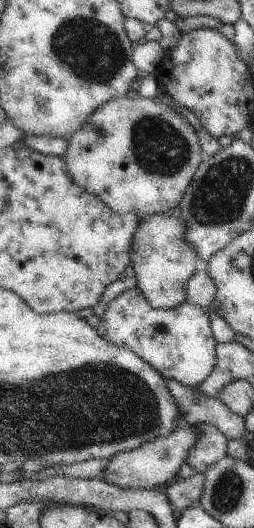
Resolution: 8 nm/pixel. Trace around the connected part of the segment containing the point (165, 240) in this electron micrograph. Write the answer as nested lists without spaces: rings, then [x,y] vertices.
[[[171,214],[142,215],[131,242],[131,264],[136,276],[136,288],[146,297],[150,306],[158,309],[171,309],[186,301],[187,282],[192,275],[202,266],[199,254],[195,252],[194,245],[187,244],[187,226],[182,218]]]

